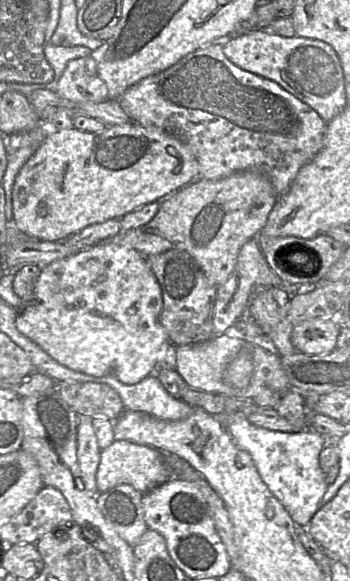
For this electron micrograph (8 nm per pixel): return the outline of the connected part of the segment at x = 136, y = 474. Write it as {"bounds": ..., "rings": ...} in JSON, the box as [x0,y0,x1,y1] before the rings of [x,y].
{"bounds":[96,438,173,494],"rings":[[[116,438],[100,452],[96,485],[99,493],[120,484],[129,484],[140,493],[145,494],[173,477],[172,469],[163,452],[149,445]]]}

